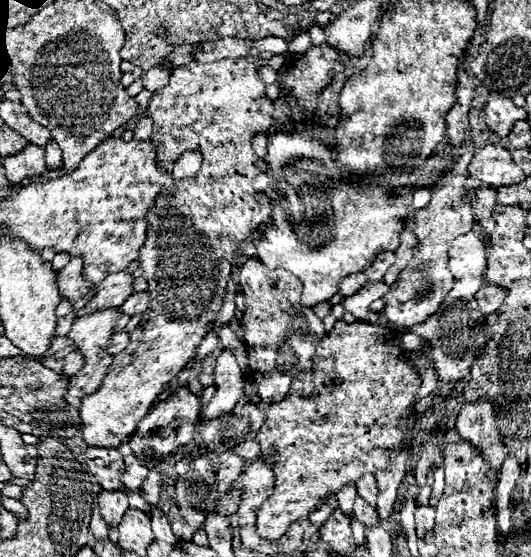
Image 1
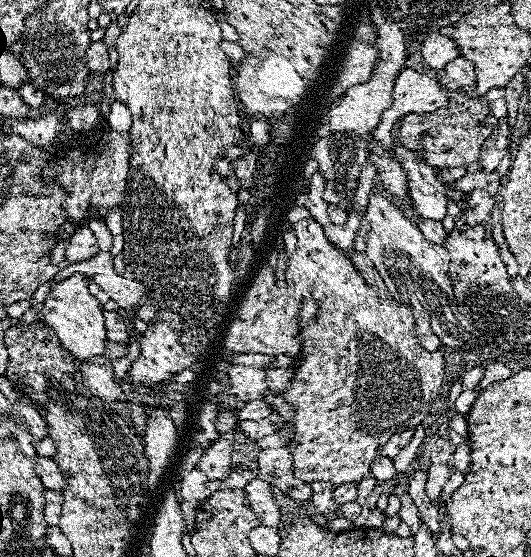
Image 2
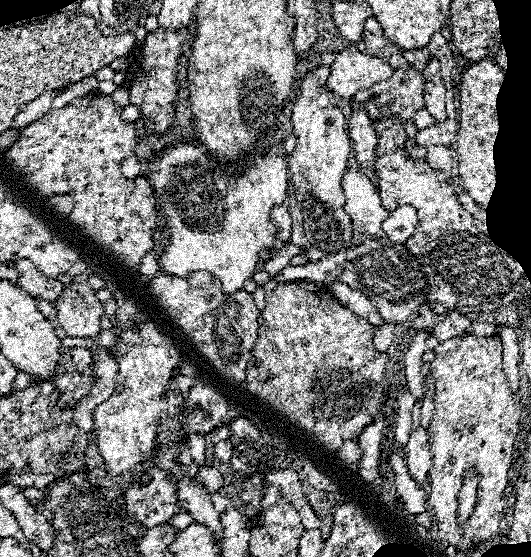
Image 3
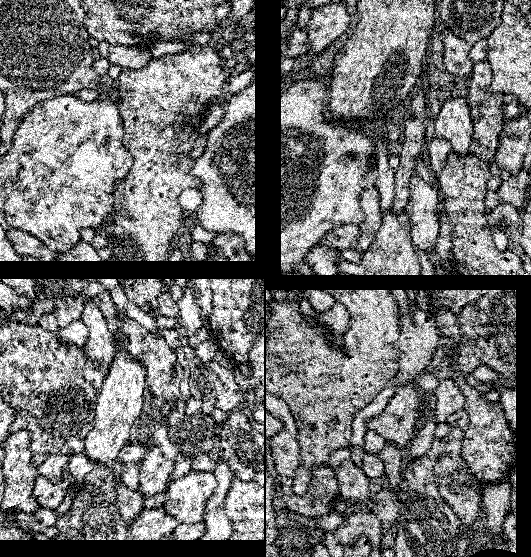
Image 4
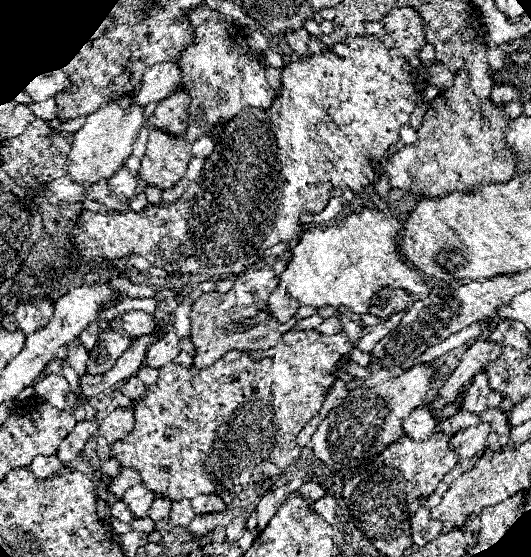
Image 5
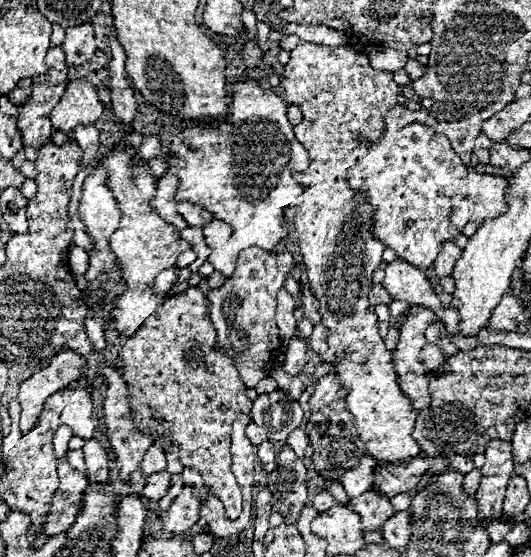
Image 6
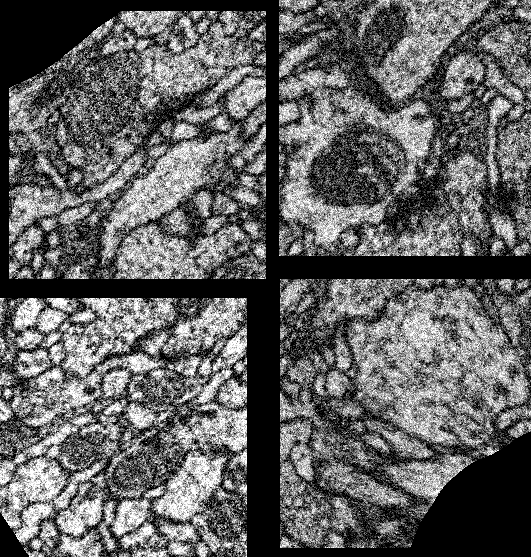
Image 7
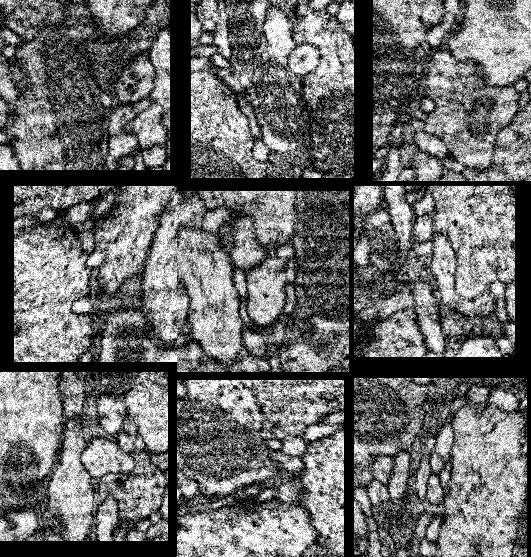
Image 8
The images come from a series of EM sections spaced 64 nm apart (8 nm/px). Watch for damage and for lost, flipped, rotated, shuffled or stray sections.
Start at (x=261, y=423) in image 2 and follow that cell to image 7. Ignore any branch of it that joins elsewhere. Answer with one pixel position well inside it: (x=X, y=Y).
(x=115, y=407)

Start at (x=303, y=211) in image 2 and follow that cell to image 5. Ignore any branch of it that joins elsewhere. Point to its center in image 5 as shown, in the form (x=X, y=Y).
(x=353, y=329)

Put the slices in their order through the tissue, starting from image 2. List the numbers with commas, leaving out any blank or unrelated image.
2, 5, 8, 3, 1, 6, 4, 7

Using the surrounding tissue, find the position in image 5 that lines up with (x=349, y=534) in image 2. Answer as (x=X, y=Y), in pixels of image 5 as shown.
(x=103, y=525)

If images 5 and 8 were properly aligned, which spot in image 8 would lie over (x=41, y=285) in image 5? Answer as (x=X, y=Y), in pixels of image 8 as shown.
(x=127, y=62)

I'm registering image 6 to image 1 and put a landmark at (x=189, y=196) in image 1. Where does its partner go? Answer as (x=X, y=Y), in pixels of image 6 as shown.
(x=341, y=187)

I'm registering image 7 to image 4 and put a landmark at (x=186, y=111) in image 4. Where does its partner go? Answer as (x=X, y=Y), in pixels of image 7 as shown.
(x=433, y=194)

